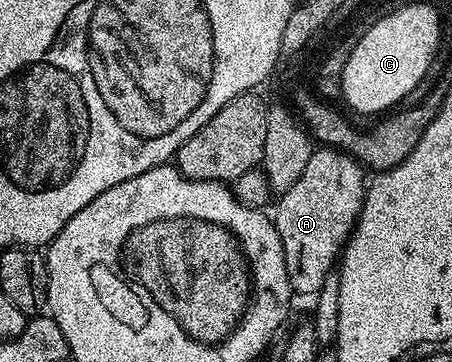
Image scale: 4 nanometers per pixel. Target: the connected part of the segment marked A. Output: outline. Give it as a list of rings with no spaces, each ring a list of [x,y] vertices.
[[[321,146],[313,150],[302,177],[275,200],[274,222],[282,241],[286,277],[297,296],[319,295],[328,275],[333,274],[345,244],[364,208],[365,168],[346,153]]]

